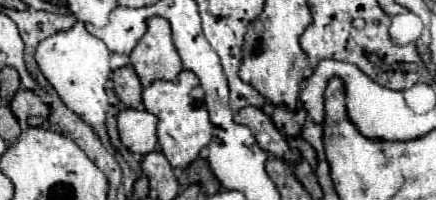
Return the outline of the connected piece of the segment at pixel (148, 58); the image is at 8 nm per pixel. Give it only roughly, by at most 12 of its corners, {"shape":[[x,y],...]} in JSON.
{"shape":[[149,19],[131,51],[143,87],[177,79],[183,65],[167,19]]}

